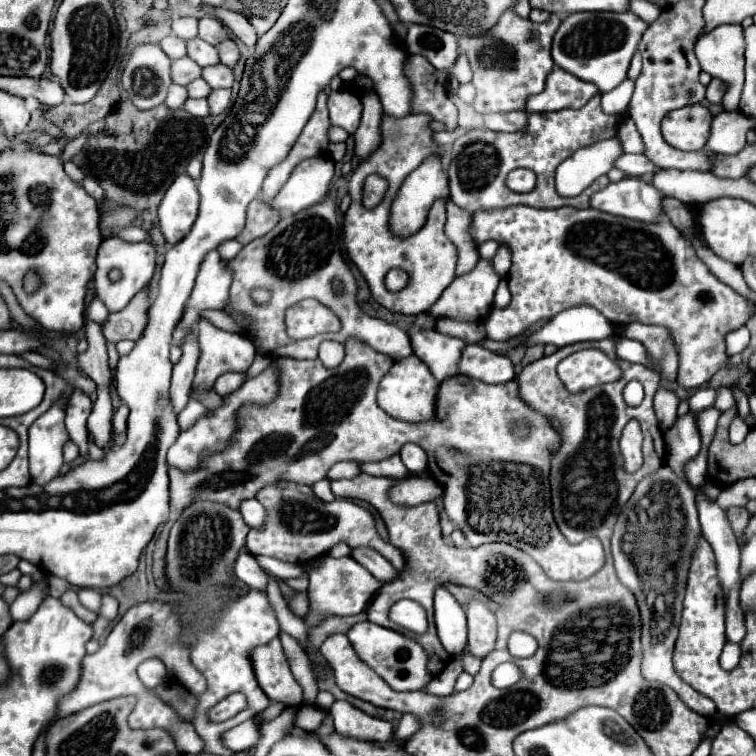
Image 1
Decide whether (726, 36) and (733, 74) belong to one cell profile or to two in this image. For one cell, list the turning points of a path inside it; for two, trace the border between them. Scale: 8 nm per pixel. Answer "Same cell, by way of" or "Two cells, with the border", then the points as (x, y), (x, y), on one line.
Same cell, by way of (726, 55)

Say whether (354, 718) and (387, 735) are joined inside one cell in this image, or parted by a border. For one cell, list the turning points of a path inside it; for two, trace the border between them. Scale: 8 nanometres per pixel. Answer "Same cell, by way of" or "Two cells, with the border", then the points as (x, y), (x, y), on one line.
Same cell, by way of (372, 724)

